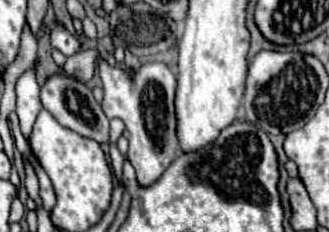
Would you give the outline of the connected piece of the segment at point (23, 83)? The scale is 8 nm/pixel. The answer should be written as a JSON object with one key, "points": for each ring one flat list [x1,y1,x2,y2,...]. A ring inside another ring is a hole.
{"points":[[36,63,18,77,18,81,16,81,16,97,18,97,16,99,16,113,20,117,22,133,28,139,30,129,34,125,34,119,42,109,40,95,38,95,38,83,36,83]]}

